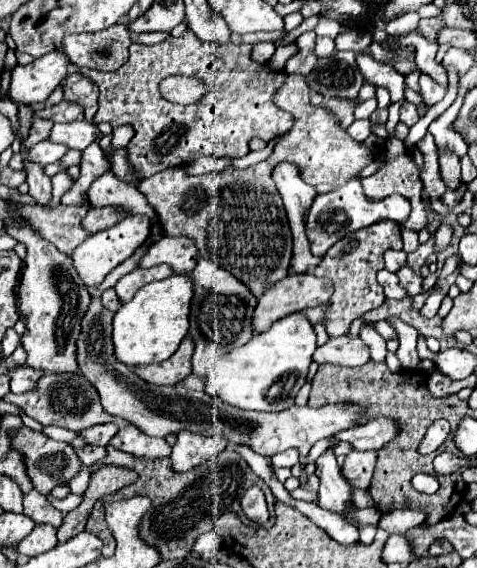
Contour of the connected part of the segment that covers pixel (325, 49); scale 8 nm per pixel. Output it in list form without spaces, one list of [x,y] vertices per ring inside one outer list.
[[[317,37],[315,47],[313,47],[313,53],[317,57],[329,57],[329,55],[333,55],[333,51],[335,51],[333,39],[329,39],[329,37]]]

